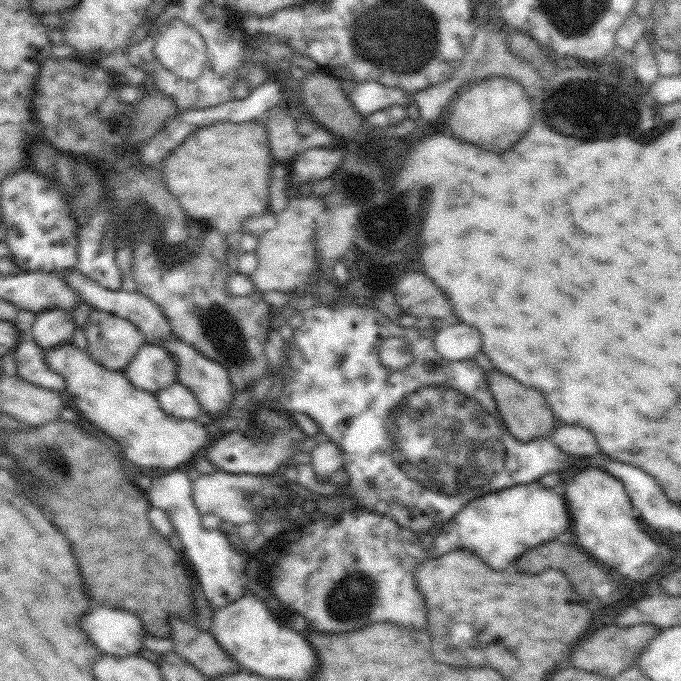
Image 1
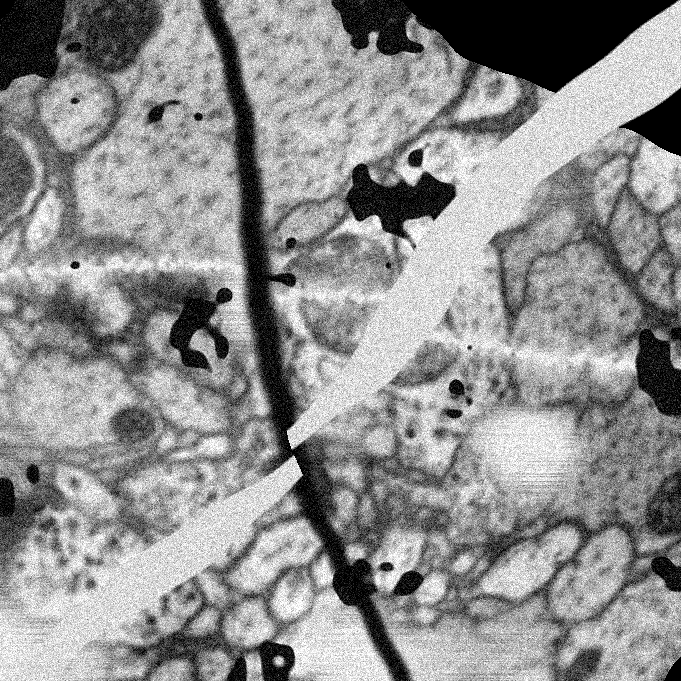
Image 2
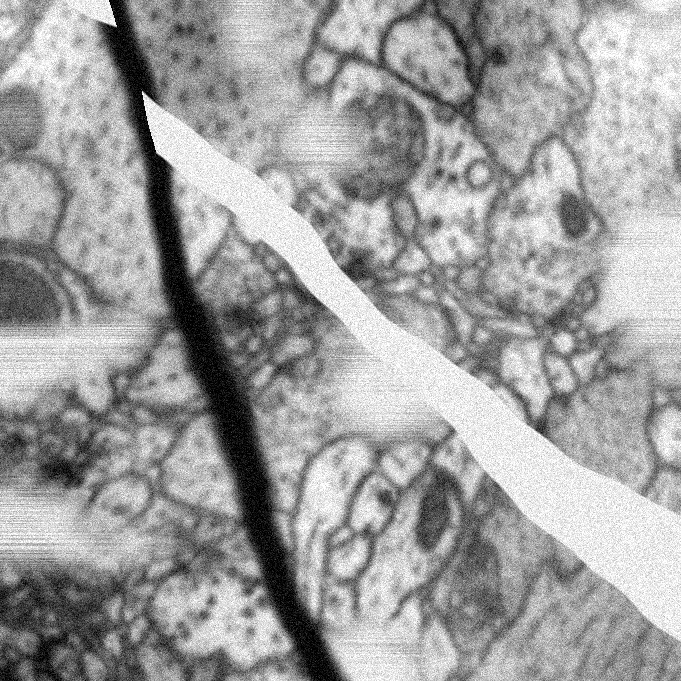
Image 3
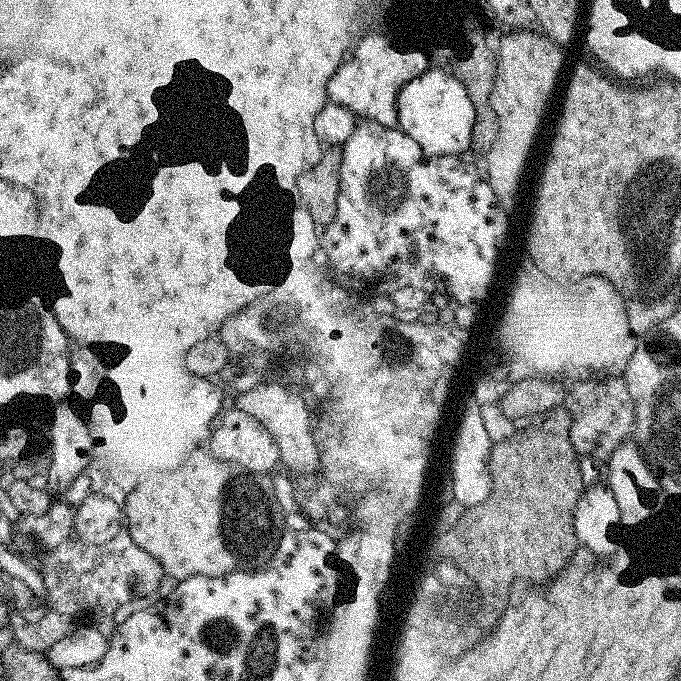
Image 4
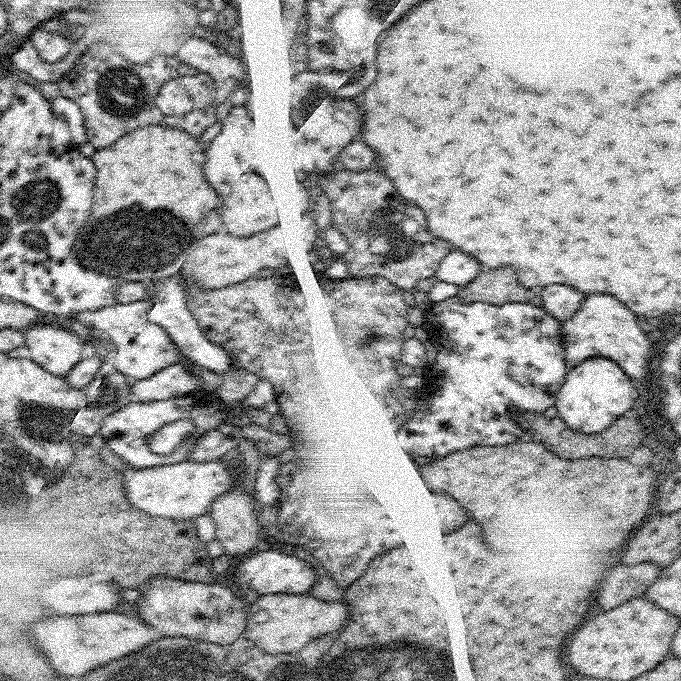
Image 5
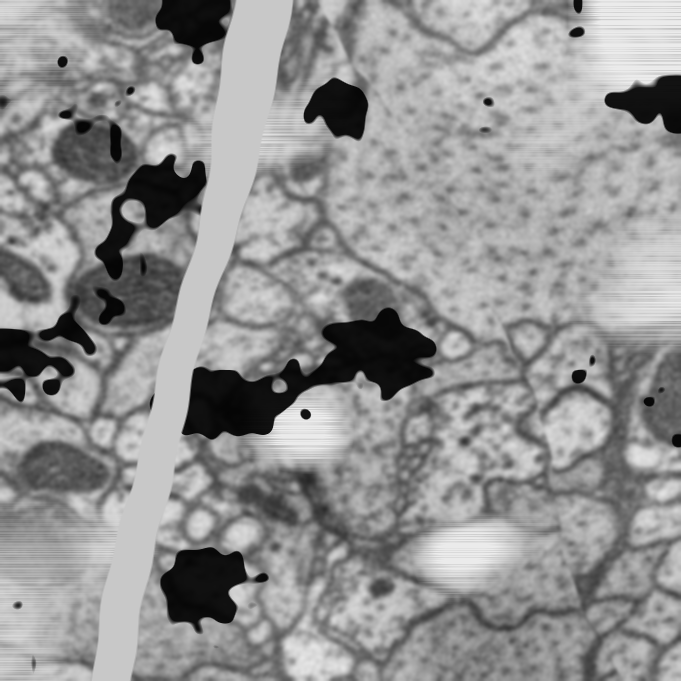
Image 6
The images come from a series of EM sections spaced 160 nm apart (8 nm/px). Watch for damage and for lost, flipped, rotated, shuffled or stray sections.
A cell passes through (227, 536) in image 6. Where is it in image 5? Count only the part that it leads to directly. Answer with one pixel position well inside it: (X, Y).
(215, 444)

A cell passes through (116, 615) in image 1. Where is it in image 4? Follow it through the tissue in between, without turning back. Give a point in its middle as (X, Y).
(597, 520)

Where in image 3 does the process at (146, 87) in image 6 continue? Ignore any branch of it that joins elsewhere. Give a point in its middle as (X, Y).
(94, 376)

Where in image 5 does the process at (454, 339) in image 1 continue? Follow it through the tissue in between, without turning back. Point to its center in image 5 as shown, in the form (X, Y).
(457, 270)

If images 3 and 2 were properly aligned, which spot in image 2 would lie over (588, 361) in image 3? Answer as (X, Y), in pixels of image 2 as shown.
(436, 615)

